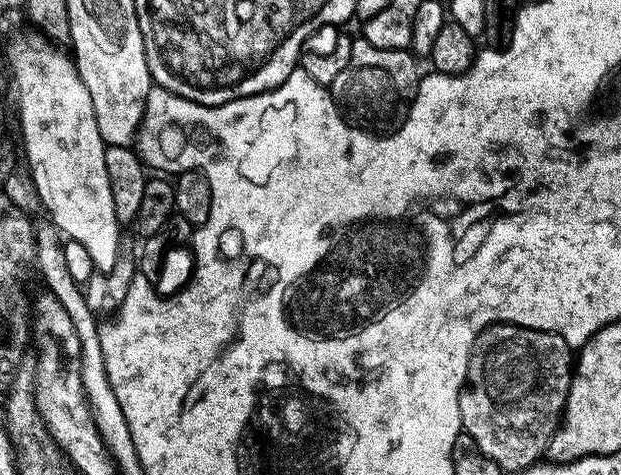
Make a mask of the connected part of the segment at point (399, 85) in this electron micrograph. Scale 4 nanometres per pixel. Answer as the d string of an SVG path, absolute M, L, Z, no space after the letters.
M362 35L356 36L351 42L349 51L349 63L345 63L345 71L333 79L329 87L331 96L334 97L336 105L352 122L366 127L371 131L387 131L398 126L399 122L407 116L407 110L411 107L417 91L419 90L420 58L414 52L405 49L386 49L385 47L373 47Z

